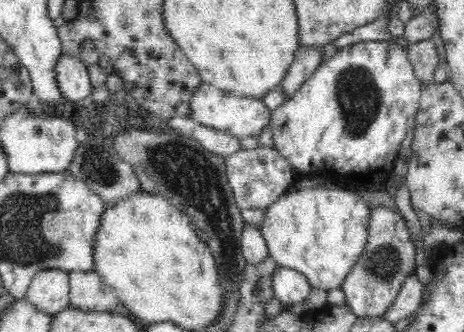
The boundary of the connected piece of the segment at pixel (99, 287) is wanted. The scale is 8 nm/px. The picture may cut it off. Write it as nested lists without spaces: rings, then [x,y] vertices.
[[[74,271],[69,273],[70,308],[83,311],[115,312],[121,306],[114,289],[102,282],[102,277],[94,271]]]

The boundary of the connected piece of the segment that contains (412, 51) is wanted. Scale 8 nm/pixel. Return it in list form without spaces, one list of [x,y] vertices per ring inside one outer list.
[[[430,39],[422,40],[408,45],[406,49],[415,77],[423,84],[432,83],[432,77],[438,66],[438,52],[434,42]]]

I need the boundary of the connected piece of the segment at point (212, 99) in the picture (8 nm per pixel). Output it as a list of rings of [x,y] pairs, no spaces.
[[[202,83],[194,91],[189,105],[191,110],[190,117],[194,122],[216,130],[228,131],[232,136],[239,139],[247,136],[258,136],[262,129],[270,125],[271,122],[272,110],[266,108],[261,99],[239,97],[206,83]]]

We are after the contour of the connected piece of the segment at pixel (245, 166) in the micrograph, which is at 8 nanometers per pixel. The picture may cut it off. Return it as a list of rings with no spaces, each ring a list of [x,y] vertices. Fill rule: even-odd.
[[[275,146],[238,150],[235,154],[226,157],[225,167],[228,184],[240,210],[266,209],[284,195],[291,185],[295,184],[298,176],[290,163],[278,153]]]

